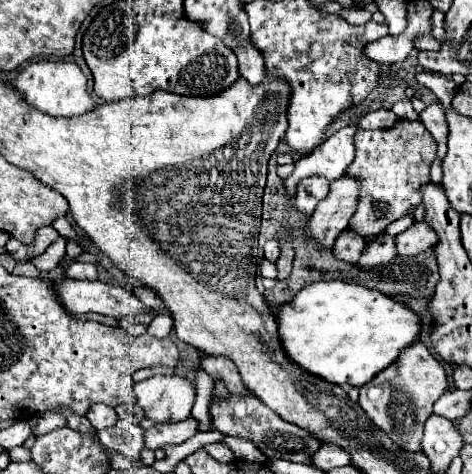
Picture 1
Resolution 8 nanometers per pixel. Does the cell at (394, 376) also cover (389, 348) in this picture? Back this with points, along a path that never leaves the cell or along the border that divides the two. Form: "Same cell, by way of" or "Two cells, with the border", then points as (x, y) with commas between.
Two cells, with the border (368, 383), (381, 371), (387, 370), (387, 367), (394, 366), (399, 360), (399, 355), (416, 342)

